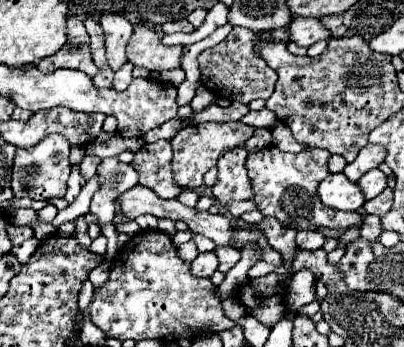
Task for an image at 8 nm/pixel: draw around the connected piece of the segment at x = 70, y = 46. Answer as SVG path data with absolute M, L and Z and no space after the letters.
M69 18L67 20L67 30L69 30L67 44L57 54L43 58L37 64L37 68L45 74L53 72L53 70L59 70L59 68L71 68L71 70L81 70L87 76L95 76L97 66L91 60L89 34L85 32L83 22L77 20L77 18Z

